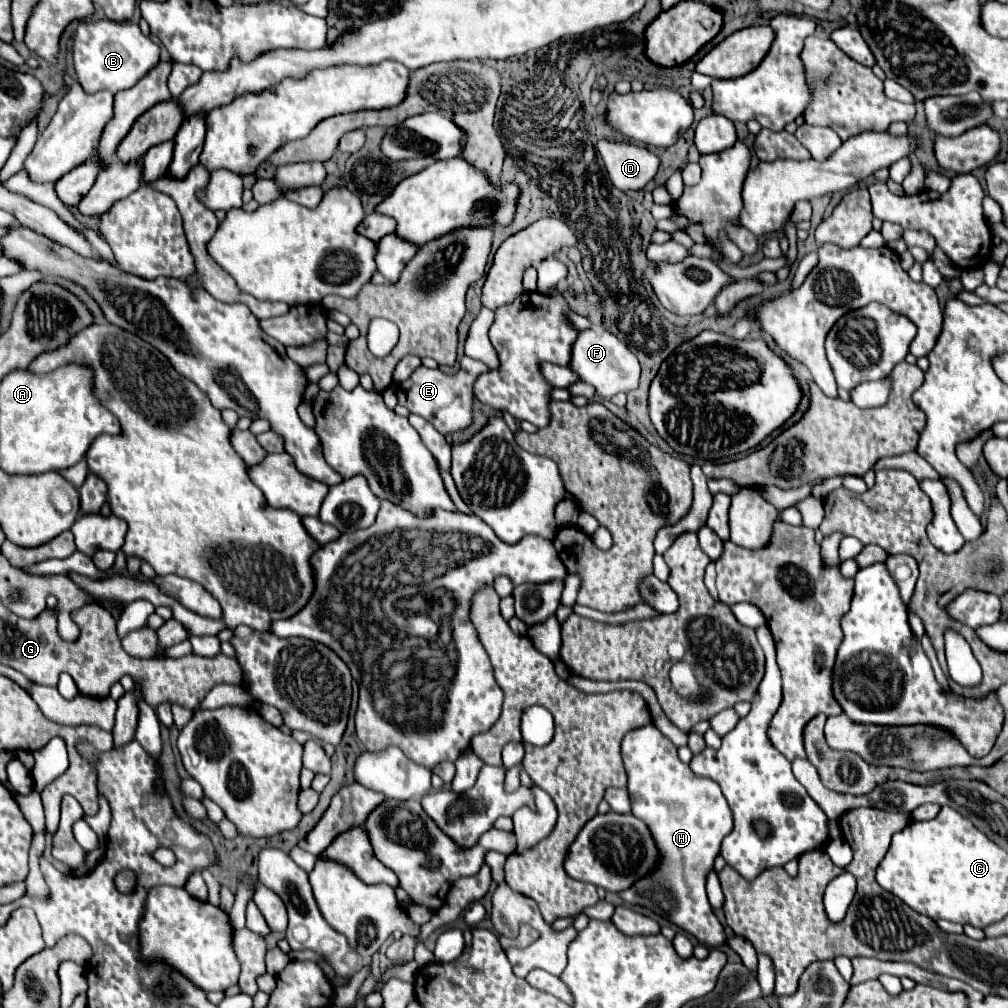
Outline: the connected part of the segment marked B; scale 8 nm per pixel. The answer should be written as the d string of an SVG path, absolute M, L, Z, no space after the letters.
M89 21L81 23L75 33L73 61L79 83L87 93L95 93L101 89L119 93L123 89L137 85L137 81L143 79L159 63L159 45L145 37L135 21Z

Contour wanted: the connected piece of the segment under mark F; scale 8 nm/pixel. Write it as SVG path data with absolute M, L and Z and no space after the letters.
M589 327L577 333L575 345L571 347L571 365L569 369L573 373L577 373L577 377L583 383L589 383L595 387L595 395L605 399L611 399L615 393L627 393L631 389L637 389L639 385L639 375L641 375L641 367L639 361L635 357L635 353L631 353L631 349L625 345L625 341L617 339L611 331L607 329L597 329L597 327Z

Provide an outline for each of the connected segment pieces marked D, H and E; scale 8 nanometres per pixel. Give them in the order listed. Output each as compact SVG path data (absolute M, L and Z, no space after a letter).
M601 139L597 151L603 157L611 183L621 191L643 189L655 177L661 163L653 151L625 141Z
M645 725L629 731L621 743L621 755L627 771L627 791L631 797L631 813L649 829L659 849L657 865L651 875L643 875L631 889L617 895L631 905L641 905L669 919L673 925L691 933L701 945L719 947L725 933L707 901L705 879L719 855L719 845L733 827L733 813L711 779L697 777L689 765L677 757L677 747L655 729Z
M462 357L460 369L457 375L445 375L439 369L427 369L417 367L407 381L399 385L399 399L401 403L415 415L421 415L425 421L429 421L439 433L447 435L453 431L459 431L471 423L471 405L473 405L473 381L479 373L487 373L489 367L477 359Z

